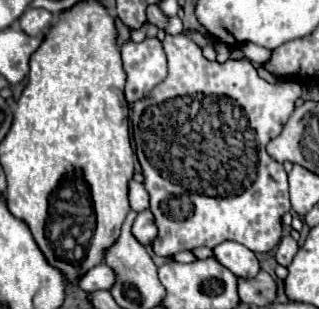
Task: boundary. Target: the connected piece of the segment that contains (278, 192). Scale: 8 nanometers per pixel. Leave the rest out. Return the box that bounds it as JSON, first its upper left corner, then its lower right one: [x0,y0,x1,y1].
[132,34,300,258]

